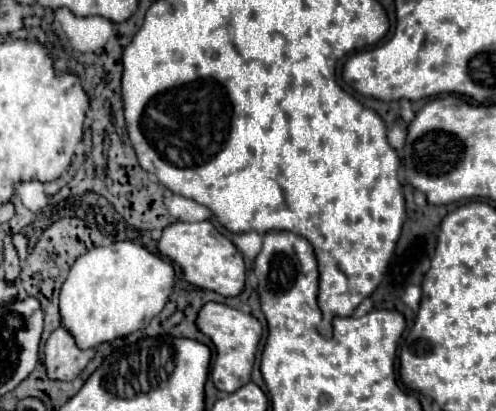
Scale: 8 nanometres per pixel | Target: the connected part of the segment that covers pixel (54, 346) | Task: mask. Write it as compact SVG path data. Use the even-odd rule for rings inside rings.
M59 326L45 344L45 368L51 380L71 382L95 356L95 350L79 350L73 336Z

